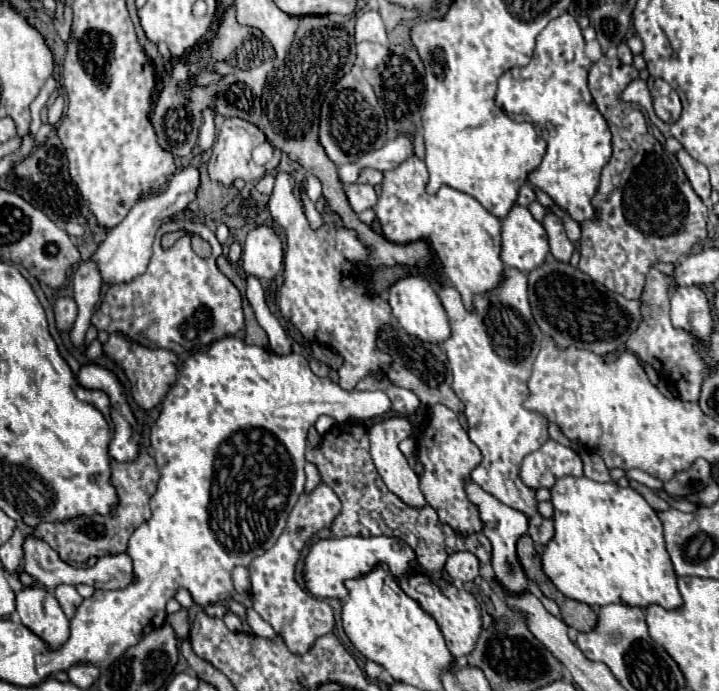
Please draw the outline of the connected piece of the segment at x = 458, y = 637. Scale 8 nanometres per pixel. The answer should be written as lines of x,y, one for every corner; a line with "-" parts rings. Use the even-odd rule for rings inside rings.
413,572
405,575
405,578
398,579
399,586
403,588
405,594
409,594
413,600
419,602
419,606
435,618
437,626
441,628
441,634
445,636
445,642
447,642
447,648
449,652
459,660
459,658
465,658
477,638
479,638
479,632
481,632
481,610
479,610
479,604
477,600
465,592
465,590
457,590
455,586
451,586
451,596
445,596
439,588
439,584
431,582
431,578
427,578
426,574

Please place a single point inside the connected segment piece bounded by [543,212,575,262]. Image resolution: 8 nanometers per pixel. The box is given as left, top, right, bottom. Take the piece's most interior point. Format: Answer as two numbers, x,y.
561,247

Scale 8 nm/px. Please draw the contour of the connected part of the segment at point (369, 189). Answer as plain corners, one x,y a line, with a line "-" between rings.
351,184
345,188
345,194
349,198
351,208
359,214
367,208
373,208
377,204
377,194
375,188
369,184

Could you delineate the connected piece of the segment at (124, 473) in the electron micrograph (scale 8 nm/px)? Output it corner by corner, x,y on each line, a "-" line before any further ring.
141,450
141,454
131,462
117,462
111,460
111,484
117,490
119,502
117,506
107,514
93,514
93,516
77,516
69,520
55,520
55,522
41,522
33,528
31,536
37,540
47,542
63,562
67,564
85,564
87,558
95,556
107,556
107,554
121,554
127,550
129,536
151,518
149,500
155,494
159,482
159,470
155,464
155,458

